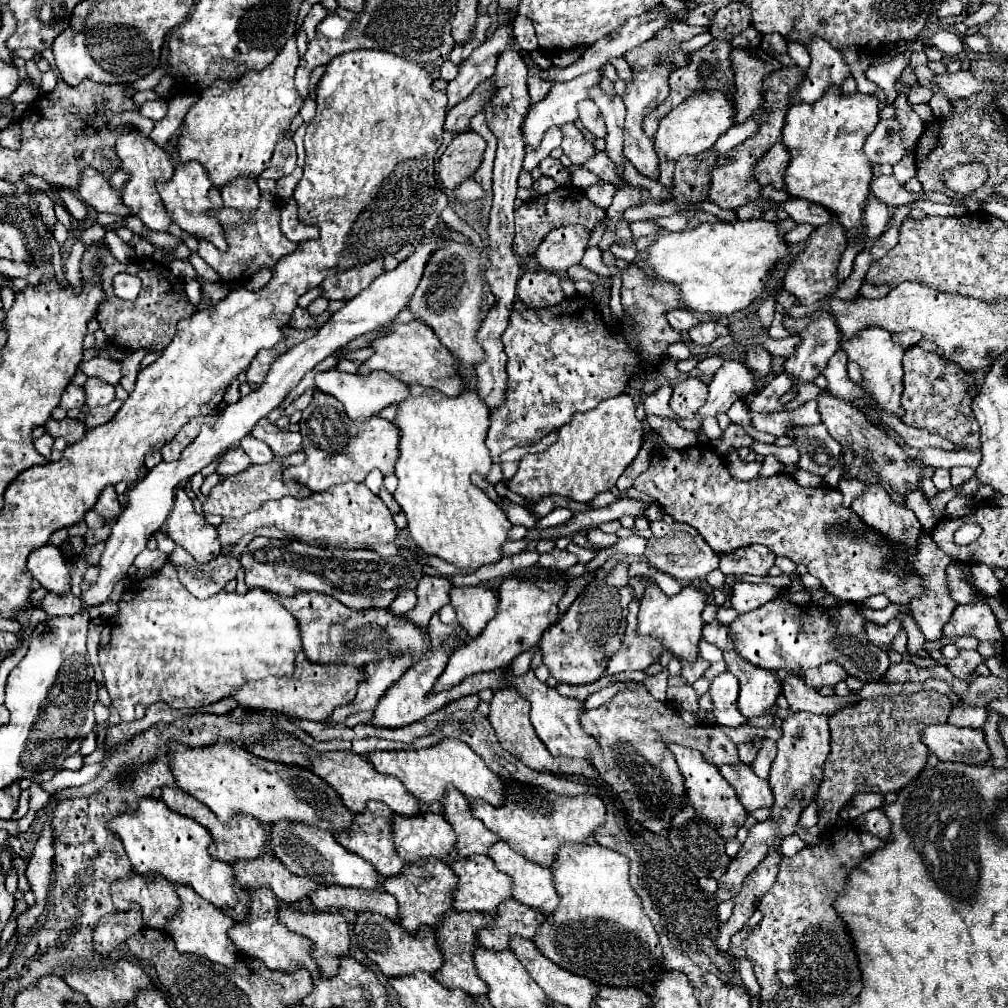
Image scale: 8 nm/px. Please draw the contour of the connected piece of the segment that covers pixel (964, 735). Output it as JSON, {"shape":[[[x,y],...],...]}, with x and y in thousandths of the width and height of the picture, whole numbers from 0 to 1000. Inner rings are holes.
{"shape":[[[941,717],[922,719],[916,727],[916,737],[932,755],[973,759],[983,753],[975,723],[967,721],[947,721]]]}

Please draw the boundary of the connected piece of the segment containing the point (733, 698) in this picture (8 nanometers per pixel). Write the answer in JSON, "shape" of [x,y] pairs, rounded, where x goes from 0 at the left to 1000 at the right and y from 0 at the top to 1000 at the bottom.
{"shape":[[[715,668],[711,674],[707,674],[703,682],[705,693],[707,693],[707,711],[711,713],[713,719],[717,721],[735,721],[741,717],[741,711],[735,709],[731,703],[731,691],[733,691],[733,678],[729,670]]]}

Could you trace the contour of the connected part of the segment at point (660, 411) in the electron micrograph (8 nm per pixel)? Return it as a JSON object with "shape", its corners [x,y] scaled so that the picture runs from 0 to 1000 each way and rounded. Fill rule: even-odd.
{"shape":[[[660,381],[656,383],[639,398],[640,409],[648,409],[648,411],[658,414],[658,416],[676,418],[664,403],[667,390],[668,385],[665,382]]]}

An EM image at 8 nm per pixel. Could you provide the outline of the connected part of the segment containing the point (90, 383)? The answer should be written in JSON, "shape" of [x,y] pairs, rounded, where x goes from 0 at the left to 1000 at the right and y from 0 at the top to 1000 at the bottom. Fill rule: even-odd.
{"shape":[[[92,374],[86,376],[84,390],[86,390],[86,402],[88,404],[108,402],[114,396],[114,384],[102,380],[100,376],[92,376]]]}

